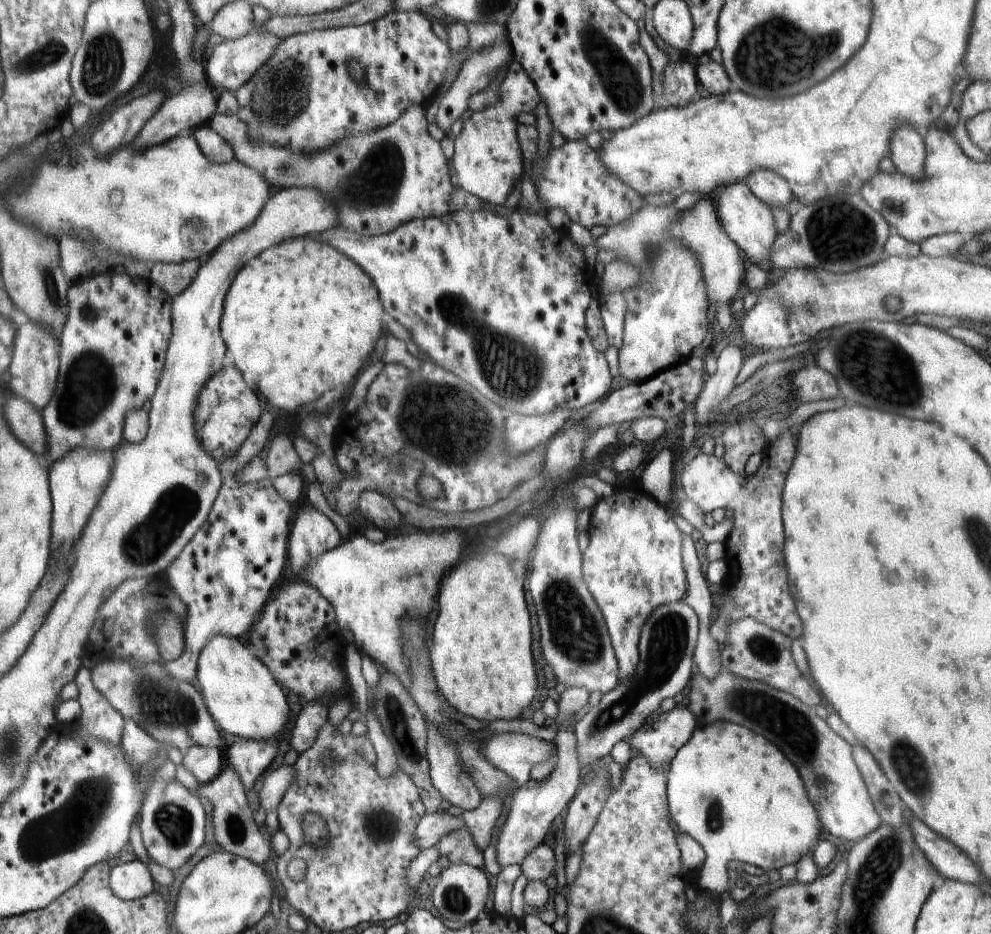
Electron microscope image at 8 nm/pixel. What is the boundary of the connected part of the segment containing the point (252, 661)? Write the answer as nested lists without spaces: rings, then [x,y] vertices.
[[[220,635],[212,637],[199,656],[195,678],[203,690],[208,710],[224,732],[246,740],[270,741],[282,730],[288,718],[286,696],[274,682],[271,670],[250,648],[238,638]]]

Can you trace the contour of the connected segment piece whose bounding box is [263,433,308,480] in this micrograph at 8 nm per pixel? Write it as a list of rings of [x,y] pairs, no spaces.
[[[284,433],[272,438],[270,449],[263,457],[266,463],[267,477],[271,480],[292,472],[308,472],[308,468],[304,466],[299,454],[295,451],[292,441]]]

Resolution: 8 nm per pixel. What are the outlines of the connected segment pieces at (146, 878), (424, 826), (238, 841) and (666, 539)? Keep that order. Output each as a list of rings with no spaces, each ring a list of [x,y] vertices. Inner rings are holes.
[[[132,857],[111,868],[110,885],[117,896],[127,901],[157,893],[156,878],[152,878],[152,866]]]
[[[445,807],[445,811],[426,812],[415,830],[415,843],[422,849],[437,845],[442,837],[464,827],[460,811]]]
[[[229,766],[222,770],[214,781],[206,784],[199,783],[194,794],[199,795],[200,798],[208,798],[212,803],[214,836],[221,848],[236,856],[250,859],[258,867],[266,864],[266,860],[270,858],[271,842],[261,833],[255,823],[244,791],[245,786],[242,784],[239,774]]]
[[[612,495],[597,499],[591,511],[586,530],[589,542],[584,552],[584,580],[606,619],[607,629],[612,630],[611,642],[616,642],[615,654],[619,661],[620,682],[624,682],[636,672],[639,661],[639,638],[650,613],[659,606],[680,601],[686,592],[687,574],[684,574],[686,567],[683,565],[683,550],[680,550],[683,548],[682,532],[676,528],[668,512],[654,500],[648,500],[648,508],[646,500],[640,504],[640,510],[634,508],[632,518],[630,508],[624,502],[616,502]]]

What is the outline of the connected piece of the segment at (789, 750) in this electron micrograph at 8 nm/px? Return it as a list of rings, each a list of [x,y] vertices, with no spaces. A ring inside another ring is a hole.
[[[724,668],[713,679],[693,671],[691,681],[687,708],[697,722],[730,721],[770,740],[800,773],[821,826],[835,836],[836,842],[862,840],[882,823],[854,762],[851,746],[816,715],[815,707],[805,705],[790,693],[732,674]]]

